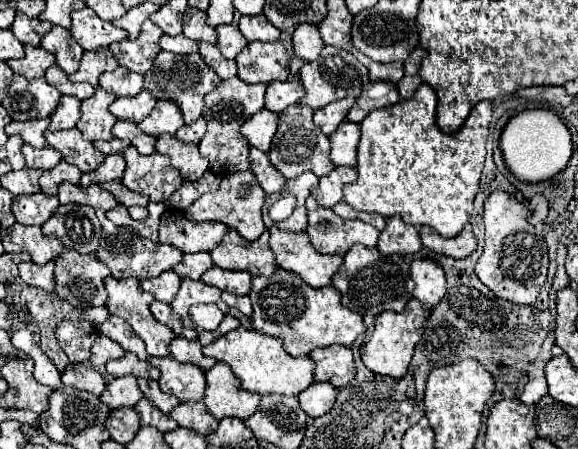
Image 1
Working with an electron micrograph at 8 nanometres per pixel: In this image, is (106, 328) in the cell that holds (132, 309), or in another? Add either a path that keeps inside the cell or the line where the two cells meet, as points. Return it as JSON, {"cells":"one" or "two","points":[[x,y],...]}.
{"cells":"two","points":[[110,314],[122,317],[135,330],[135,333],[145,342],[148,356]]}

